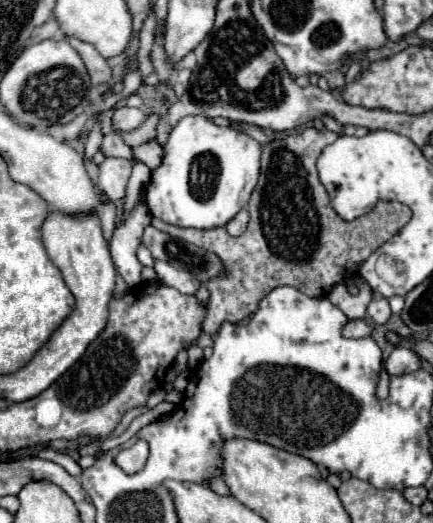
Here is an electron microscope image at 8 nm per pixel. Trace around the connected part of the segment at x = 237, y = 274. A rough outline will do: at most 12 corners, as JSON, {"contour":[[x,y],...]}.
{"contour":[[328,129],[262,147],[240,237],[164,233],[216,253],[202,331],[272,289],[326,297],[412,217],[398,201],[344,221],[316,171]]}

